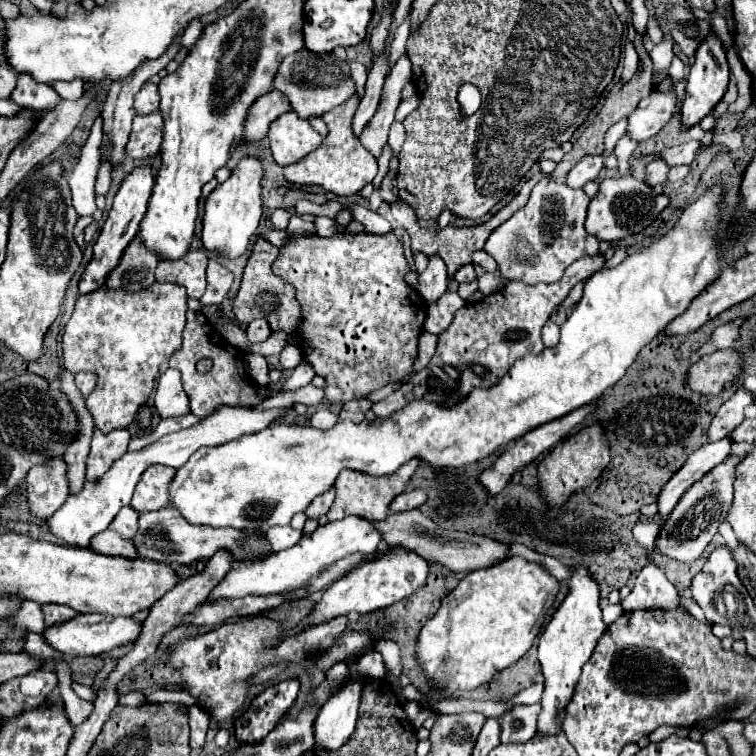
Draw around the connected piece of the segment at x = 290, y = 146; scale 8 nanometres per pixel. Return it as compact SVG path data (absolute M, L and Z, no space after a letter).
M287 112L273 120L269 128L271 154L279 166L289 166L311 154L321 146L321 136L311 124L299 118L295 112Z

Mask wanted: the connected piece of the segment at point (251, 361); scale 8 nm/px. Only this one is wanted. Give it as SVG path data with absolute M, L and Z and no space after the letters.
M251 354L247 356L247 374L253 382L257 382L259 386L271 386L271 380L269 380L269 366L267 366L267 360L257 356L257 354Z

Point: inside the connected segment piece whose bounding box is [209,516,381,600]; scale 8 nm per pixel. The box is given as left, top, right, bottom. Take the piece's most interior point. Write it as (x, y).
(289, 569)

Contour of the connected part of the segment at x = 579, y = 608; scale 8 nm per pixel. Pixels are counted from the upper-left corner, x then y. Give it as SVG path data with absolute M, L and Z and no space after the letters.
M575 566L573 576L569 580L569 594L563 600L563 604L553 614L551 622L539 636L539 662L545 676L545 692L541 698L541 714L537 722L537 734L559 734L559 712L565 710L569 700L573 698L575 686L581 676L581 668L591 658L597 640L605 632L605 624L601 618L601 606L599 606L599 586L593 580L593 576L587 572L585 566Z

